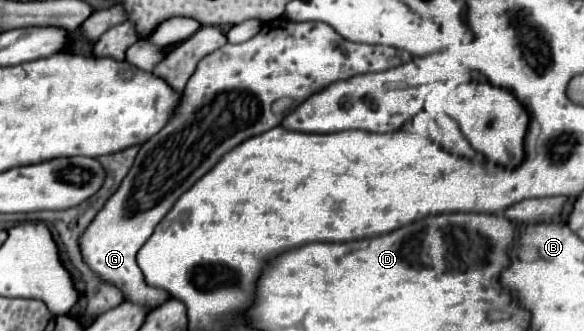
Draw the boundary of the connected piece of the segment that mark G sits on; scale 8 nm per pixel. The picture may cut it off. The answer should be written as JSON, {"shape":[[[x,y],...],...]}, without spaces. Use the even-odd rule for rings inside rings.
{"shape":[[[286,17],[264,23],[260,33],[246,43],[226,43],[216,49],[216,53],[210,53],[198,63],[166,127],[140,147],[134,165],[118,191],[104,203],[88,229],[80,235],[78,247],[84,263],[100,281],[120,287],[124,301],[138,303],[148,311],[164,305],[170,299],[170,293],[146,283],[136,263],[136,255],[176,199],[208,173],[224,153],[248,137],[280,125],[286,109],[296,109],[312,93],[338,79],[384,71],[410,59],[408,53],[384,45],[346,41],[344,49],[344,37],[330,25],[320,21],[296,23]]]}

